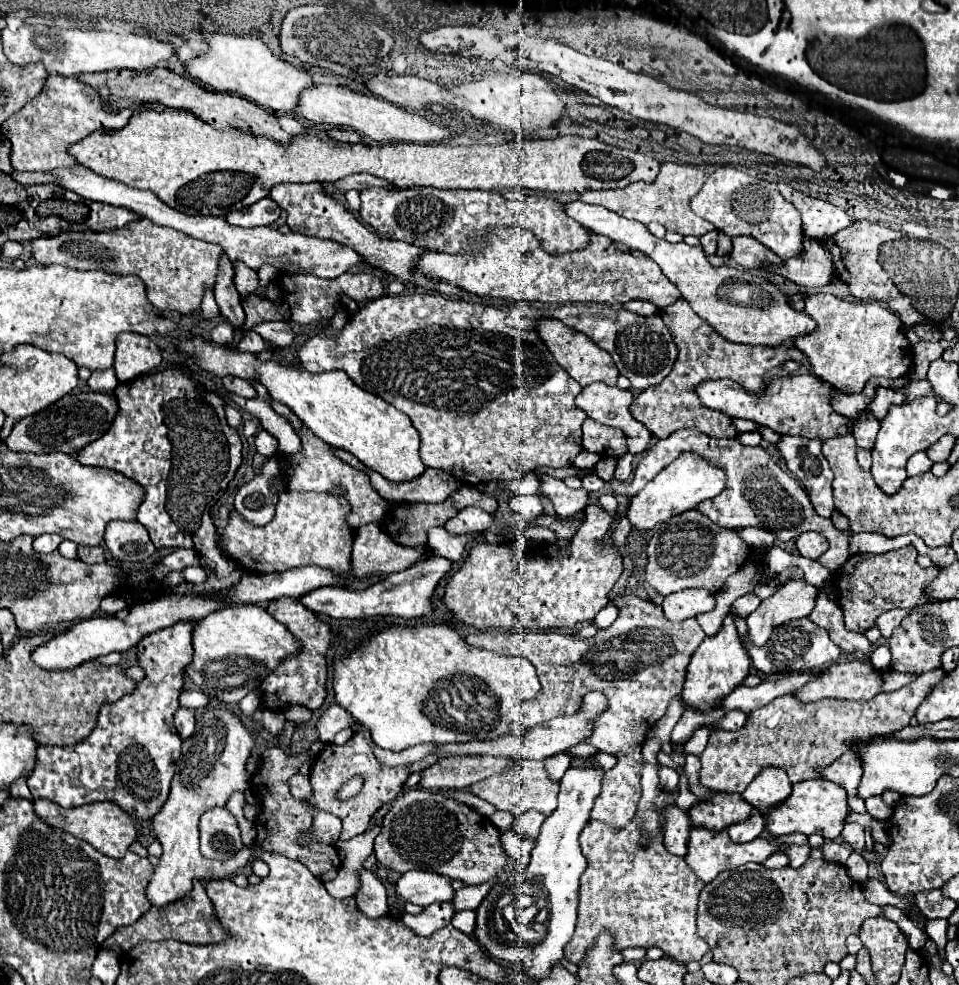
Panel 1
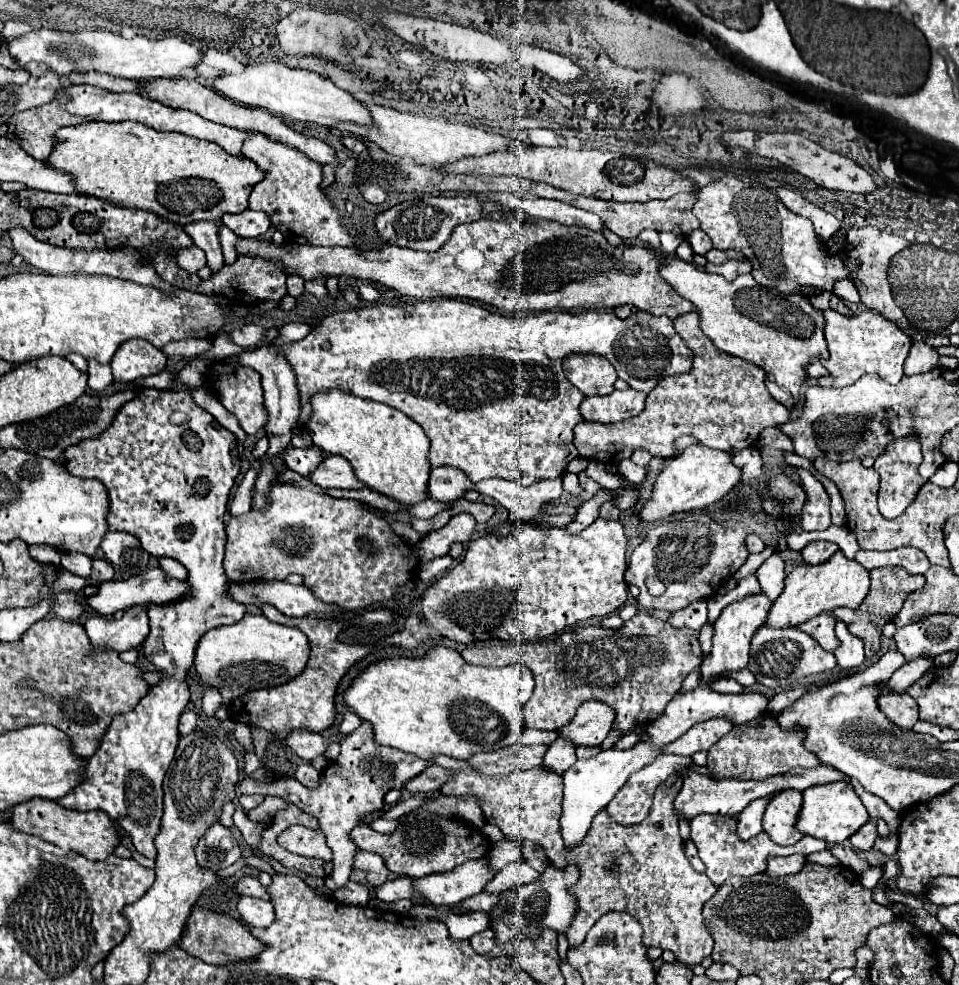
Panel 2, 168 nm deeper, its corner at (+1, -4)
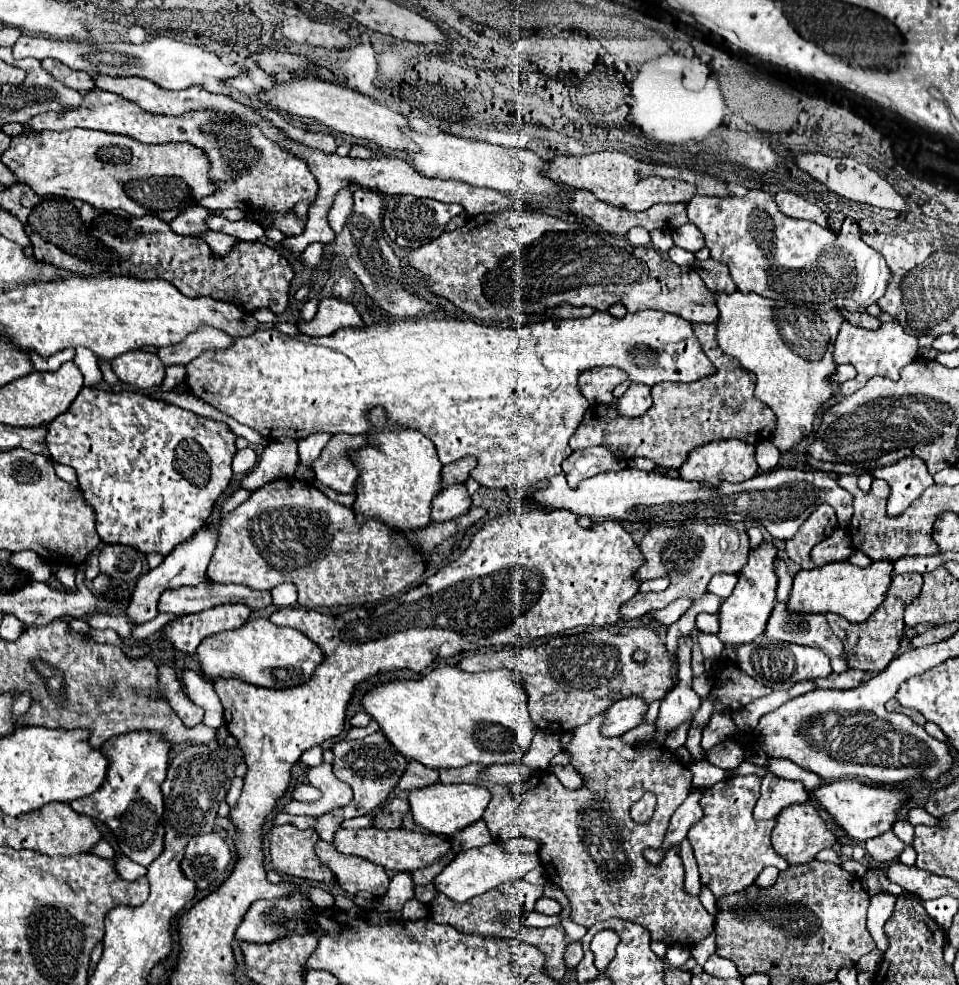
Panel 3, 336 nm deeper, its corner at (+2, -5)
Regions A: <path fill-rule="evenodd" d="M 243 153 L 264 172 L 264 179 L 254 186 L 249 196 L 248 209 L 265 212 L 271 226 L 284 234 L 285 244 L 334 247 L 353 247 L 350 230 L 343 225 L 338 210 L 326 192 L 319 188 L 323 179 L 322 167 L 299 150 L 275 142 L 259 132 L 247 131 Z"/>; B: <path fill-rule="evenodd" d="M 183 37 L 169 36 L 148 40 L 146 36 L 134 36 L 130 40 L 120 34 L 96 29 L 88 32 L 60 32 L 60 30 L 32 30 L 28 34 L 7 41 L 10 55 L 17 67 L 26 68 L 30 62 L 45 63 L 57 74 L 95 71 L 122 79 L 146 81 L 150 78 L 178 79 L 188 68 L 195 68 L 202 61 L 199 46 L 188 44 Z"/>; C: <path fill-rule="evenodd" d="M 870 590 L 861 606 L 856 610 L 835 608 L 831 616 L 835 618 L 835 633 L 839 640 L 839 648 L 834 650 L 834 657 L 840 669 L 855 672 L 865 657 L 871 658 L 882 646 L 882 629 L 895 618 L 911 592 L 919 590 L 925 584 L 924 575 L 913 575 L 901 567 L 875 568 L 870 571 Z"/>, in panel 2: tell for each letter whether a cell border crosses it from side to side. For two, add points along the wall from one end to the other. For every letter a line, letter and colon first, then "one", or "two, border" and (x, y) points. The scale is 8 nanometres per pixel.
A: one
B: one
C: two, border (835, 621), (840, 620), (863, 643), (865, 656)

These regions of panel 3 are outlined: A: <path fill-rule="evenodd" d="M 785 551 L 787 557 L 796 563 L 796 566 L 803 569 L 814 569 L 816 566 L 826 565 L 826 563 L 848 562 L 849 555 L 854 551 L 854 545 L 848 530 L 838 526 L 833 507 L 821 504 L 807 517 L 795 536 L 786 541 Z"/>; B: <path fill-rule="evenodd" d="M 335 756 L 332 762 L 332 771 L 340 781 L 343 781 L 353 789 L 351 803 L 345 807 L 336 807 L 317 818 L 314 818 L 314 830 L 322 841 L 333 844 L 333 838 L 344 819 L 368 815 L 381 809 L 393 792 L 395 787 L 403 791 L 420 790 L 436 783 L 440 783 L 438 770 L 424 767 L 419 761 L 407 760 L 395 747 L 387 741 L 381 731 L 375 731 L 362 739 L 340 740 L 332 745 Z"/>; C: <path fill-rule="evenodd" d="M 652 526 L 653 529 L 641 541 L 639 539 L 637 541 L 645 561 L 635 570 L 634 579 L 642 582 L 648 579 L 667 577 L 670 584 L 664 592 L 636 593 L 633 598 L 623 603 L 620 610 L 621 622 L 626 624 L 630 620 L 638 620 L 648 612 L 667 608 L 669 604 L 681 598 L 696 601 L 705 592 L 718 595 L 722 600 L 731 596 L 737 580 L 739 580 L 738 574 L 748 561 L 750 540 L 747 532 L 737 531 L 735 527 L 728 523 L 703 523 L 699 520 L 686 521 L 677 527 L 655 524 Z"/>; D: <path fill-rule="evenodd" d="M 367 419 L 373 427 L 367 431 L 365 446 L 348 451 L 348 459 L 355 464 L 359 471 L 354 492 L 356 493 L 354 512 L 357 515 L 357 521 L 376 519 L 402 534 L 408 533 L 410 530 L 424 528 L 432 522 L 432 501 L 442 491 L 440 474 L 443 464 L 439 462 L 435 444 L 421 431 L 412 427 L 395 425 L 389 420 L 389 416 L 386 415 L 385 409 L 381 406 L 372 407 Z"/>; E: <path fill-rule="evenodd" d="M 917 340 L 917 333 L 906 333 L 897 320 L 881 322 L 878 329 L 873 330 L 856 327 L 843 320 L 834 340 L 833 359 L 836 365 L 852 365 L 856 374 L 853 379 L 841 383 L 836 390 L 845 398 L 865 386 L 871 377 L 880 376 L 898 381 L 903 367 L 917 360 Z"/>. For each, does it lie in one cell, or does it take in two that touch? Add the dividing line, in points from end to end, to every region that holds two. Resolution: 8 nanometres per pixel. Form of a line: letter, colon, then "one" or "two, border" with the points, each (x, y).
A: two, border (838, 527), (828, 536), (822, 538), (809, 551), (810, 559), (816, 565)
B: two, border (409, 760), (397, 783), (398, 786)
C: two, border (737, 574), (718, 572), (708, 582), (707, 591)
D: one
E: one

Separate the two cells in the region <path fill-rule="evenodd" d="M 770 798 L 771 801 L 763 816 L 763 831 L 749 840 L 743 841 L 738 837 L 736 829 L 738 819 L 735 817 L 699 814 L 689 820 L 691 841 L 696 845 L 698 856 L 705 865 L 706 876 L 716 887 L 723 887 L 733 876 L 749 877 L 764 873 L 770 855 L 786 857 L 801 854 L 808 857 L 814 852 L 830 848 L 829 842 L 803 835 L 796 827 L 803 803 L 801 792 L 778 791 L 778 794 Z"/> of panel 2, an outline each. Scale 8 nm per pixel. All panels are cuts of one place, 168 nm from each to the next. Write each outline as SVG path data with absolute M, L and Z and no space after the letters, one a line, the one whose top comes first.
M784 790L770 798L763 816L763 832L767 832L779 846L796 844L803 837L803 833L796 827L803 794L796 790Z
M699 814L689 820L691 841L696 845L698 856L705 865L705 874L710 878L712 884L719 888L727 884L730 877L749 877L764 873L770 855L786 857L801 854L808 857L814 852L830 848L829 842L813 838L810 835L803 835L802 839L794 845L779 846L773 842L767 832L763 831L761 834L743 841L737 834L737 822L738 819L735 817L710 814Z

